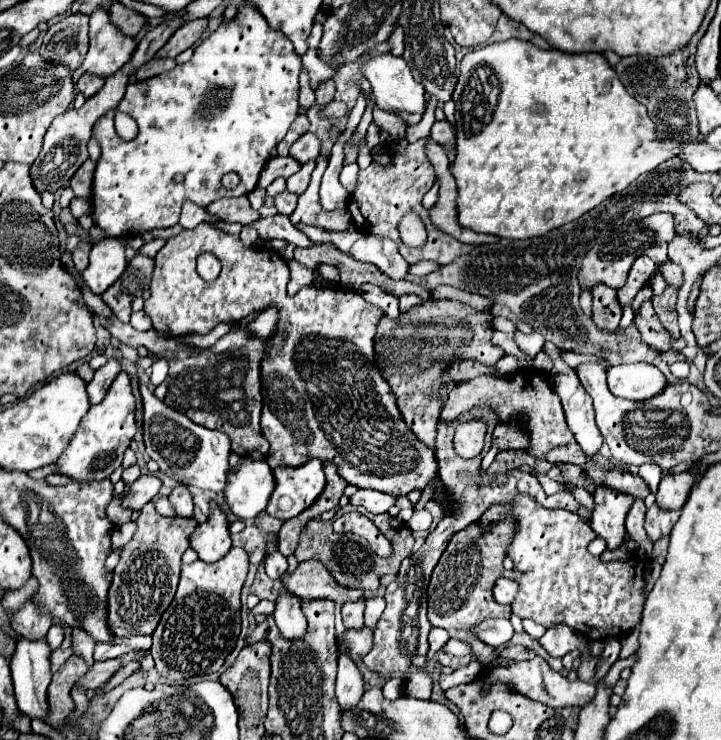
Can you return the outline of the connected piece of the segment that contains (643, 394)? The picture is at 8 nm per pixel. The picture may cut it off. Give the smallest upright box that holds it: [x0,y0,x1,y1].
[607,365,667,401]

